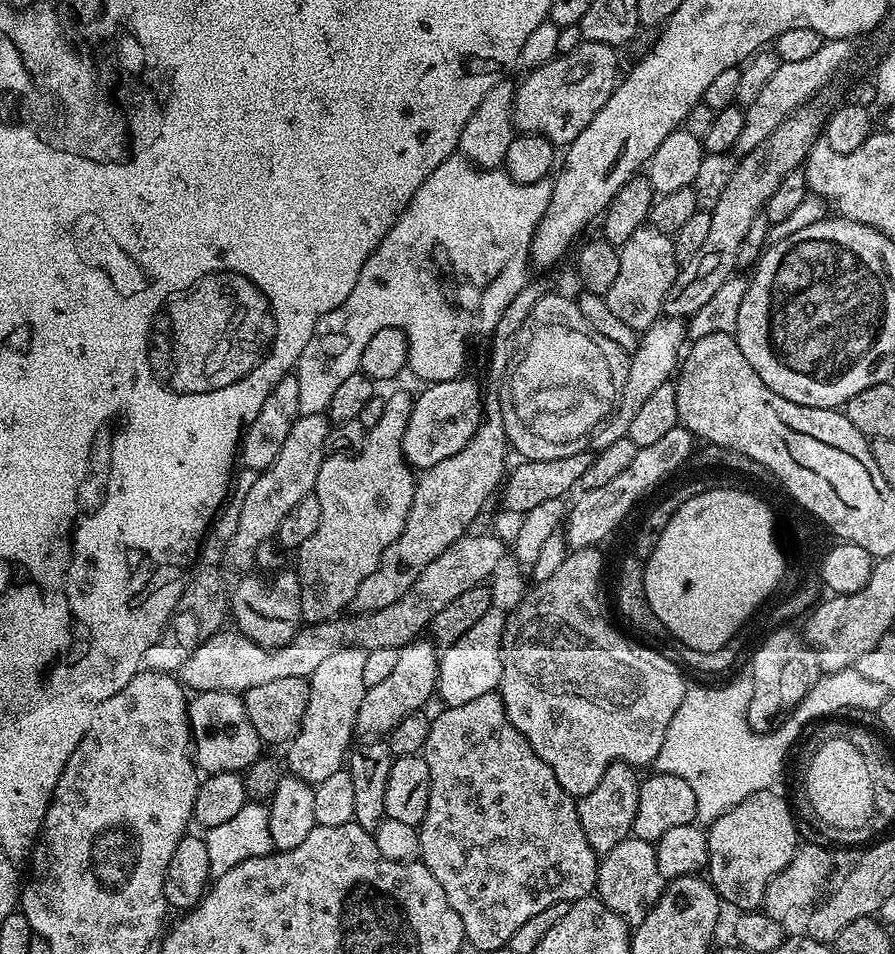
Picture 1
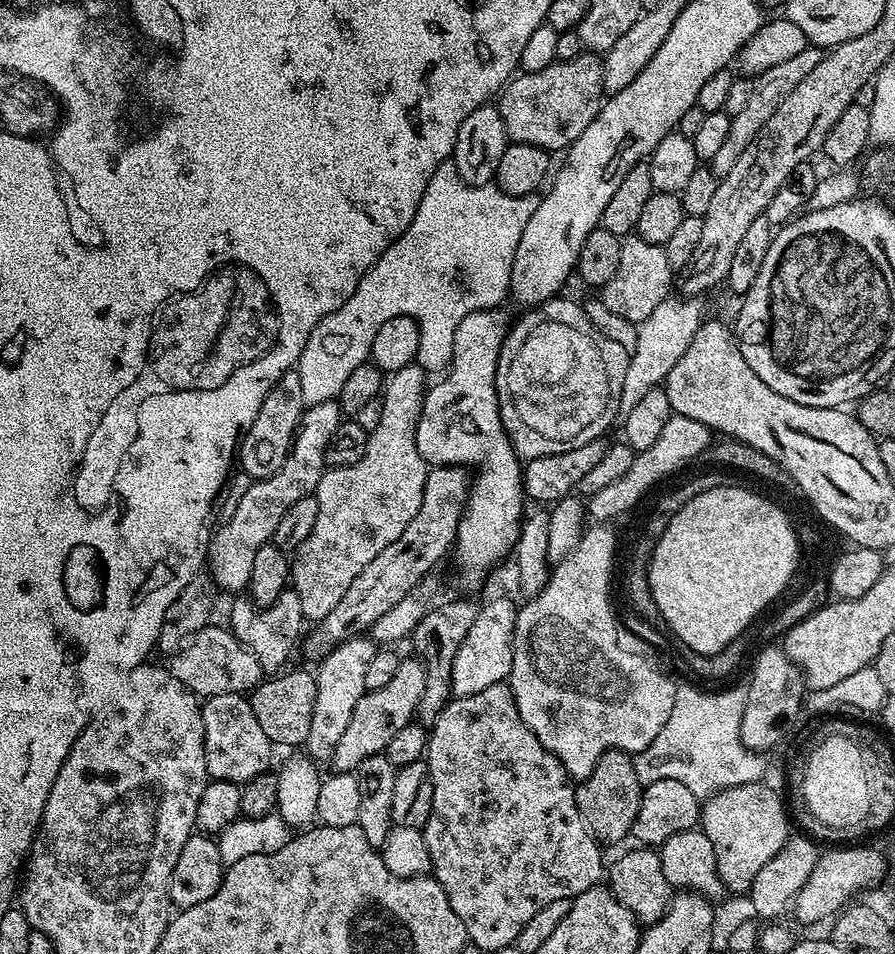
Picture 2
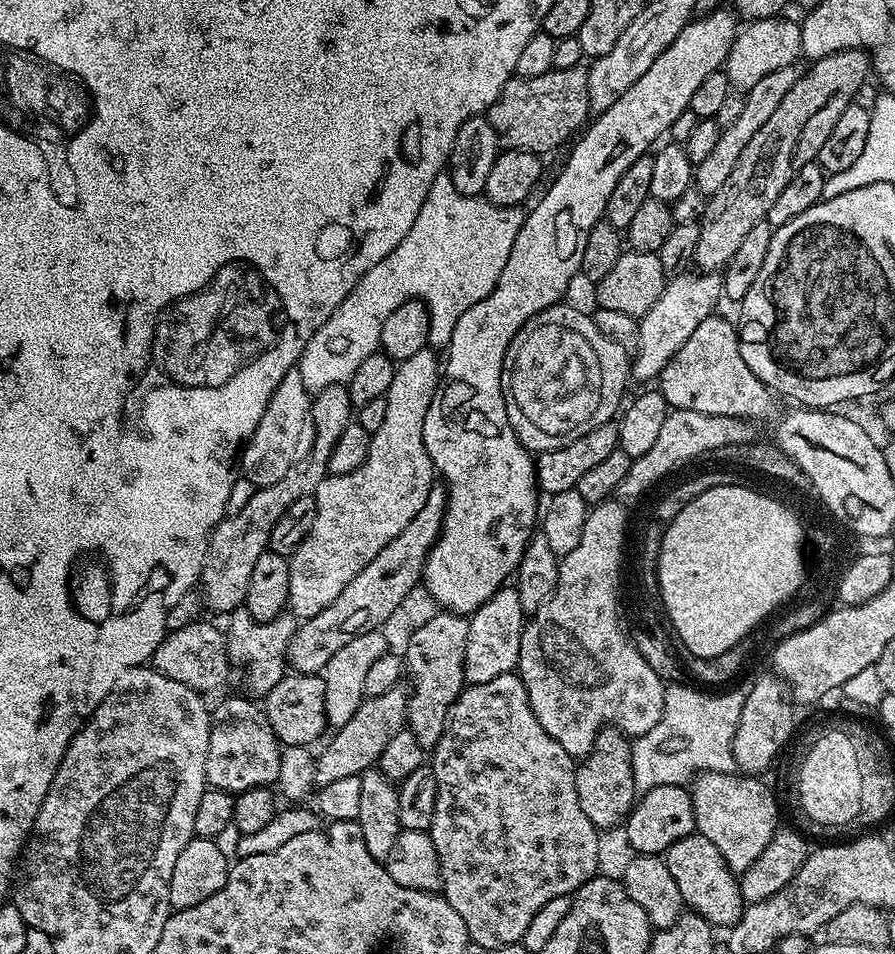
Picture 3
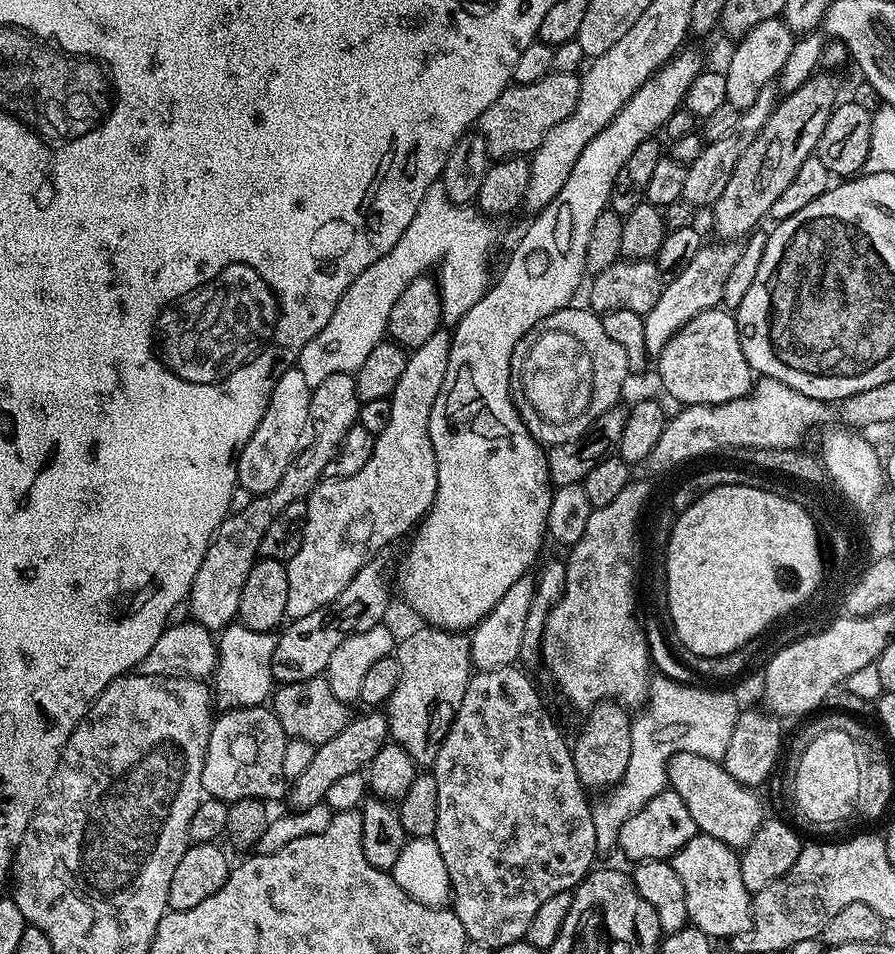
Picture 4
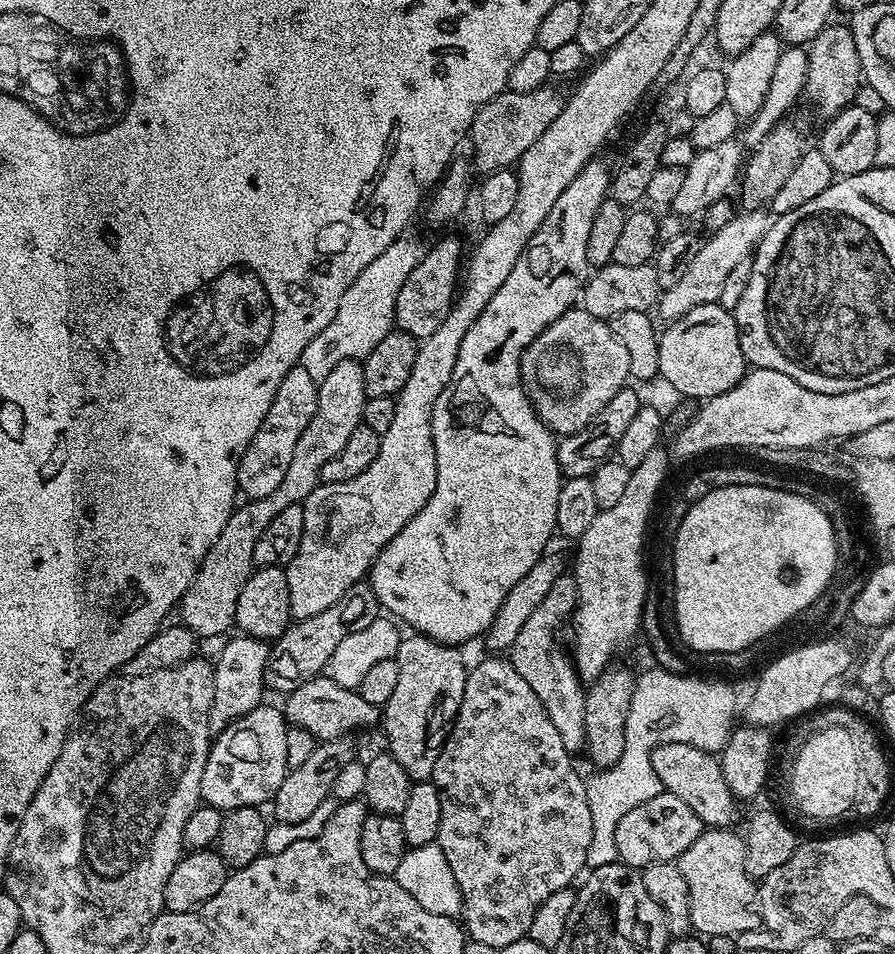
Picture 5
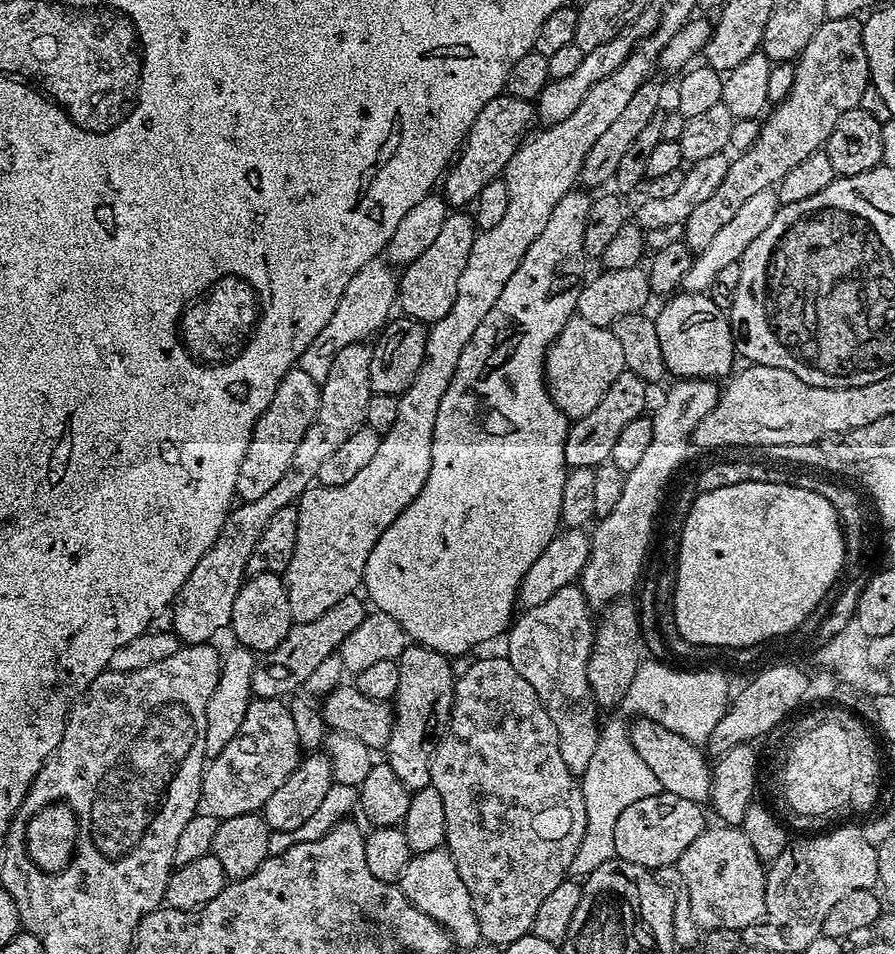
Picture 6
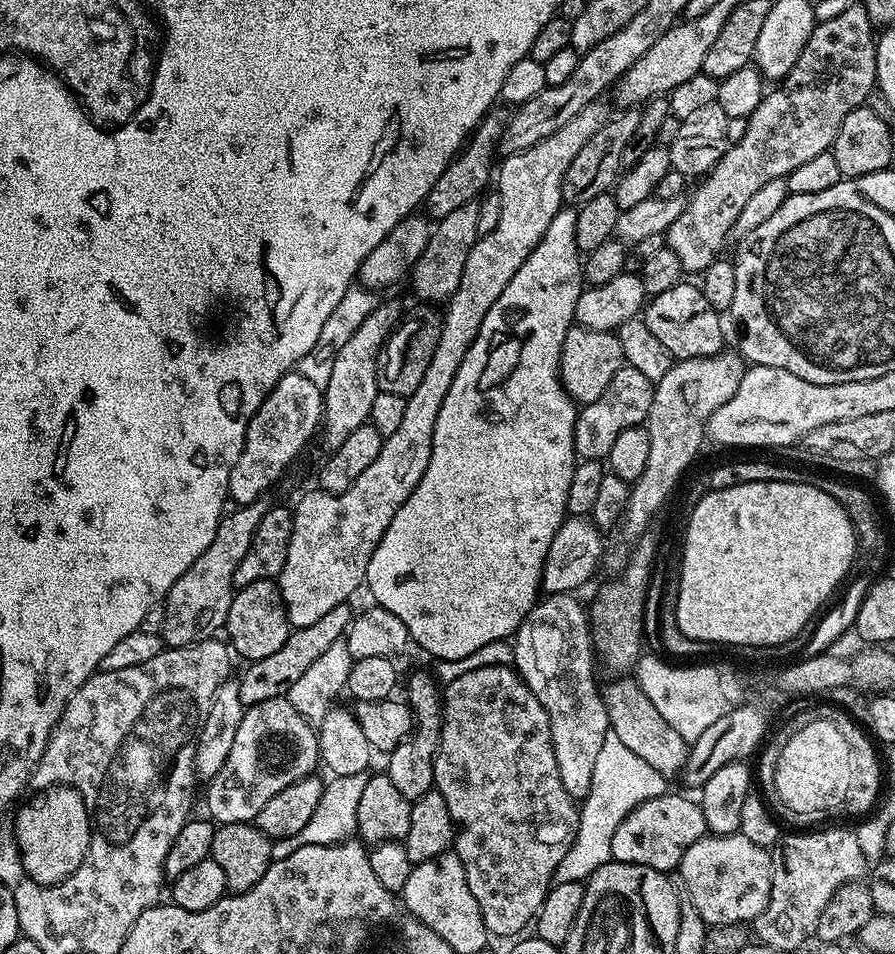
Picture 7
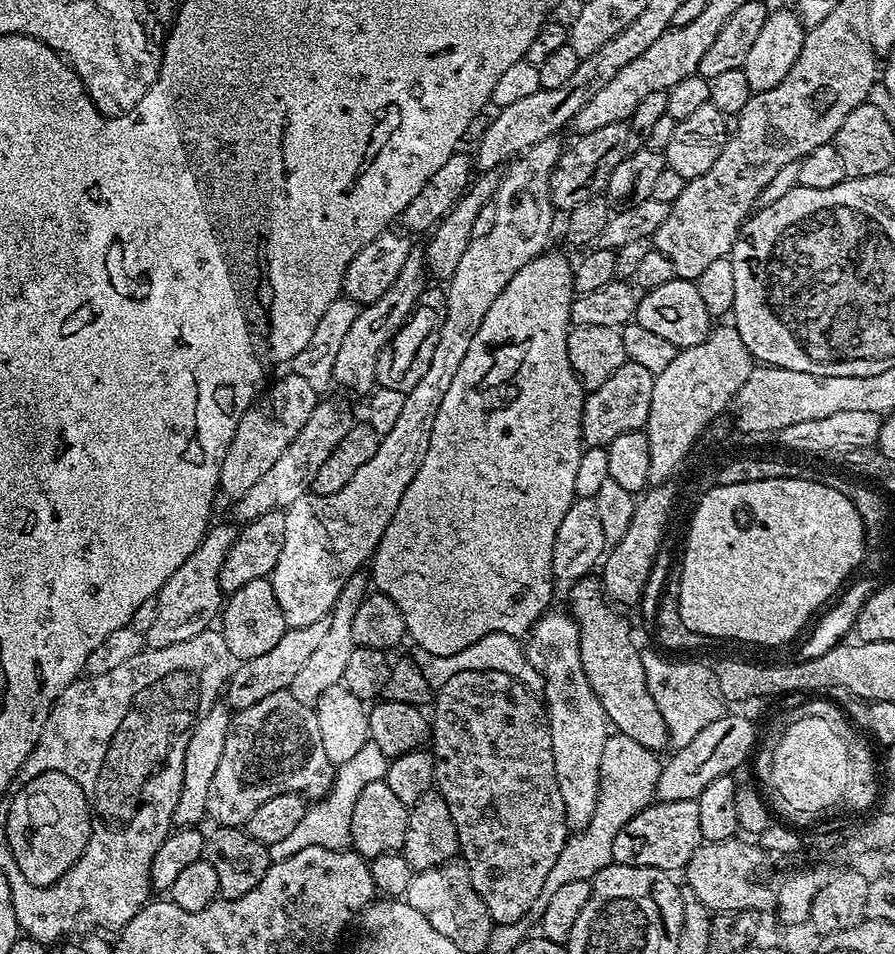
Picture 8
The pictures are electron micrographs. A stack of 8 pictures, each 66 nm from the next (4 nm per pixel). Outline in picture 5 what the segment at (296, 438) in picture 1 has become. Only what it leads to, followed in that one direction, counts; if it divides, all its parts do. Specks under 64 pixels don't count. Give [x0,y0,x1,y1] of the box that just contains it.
[178,360,368,638]

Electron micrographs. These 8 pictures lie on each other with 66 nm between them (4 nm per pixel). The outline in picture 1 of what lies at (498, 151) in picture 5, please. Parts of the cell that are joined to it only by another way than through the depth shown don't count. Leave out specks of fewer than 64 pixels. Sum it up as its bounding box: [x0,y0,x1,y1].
[512,42,620,146]

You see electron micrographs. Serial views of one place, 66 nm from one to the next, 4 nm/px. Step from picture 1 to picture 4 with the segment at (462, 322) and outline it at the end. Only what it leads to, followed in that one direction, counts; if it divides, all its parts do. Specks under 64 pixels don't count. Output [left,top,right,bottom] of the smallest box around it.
[298,183,496,389]

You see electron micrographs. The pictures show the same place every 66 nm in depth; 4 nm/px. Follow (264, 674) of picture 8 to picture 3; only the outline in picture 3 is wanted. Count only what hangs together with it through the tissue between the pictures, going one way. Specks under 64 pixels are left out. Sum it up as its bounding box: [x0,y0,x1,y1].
[287,486,448,673]

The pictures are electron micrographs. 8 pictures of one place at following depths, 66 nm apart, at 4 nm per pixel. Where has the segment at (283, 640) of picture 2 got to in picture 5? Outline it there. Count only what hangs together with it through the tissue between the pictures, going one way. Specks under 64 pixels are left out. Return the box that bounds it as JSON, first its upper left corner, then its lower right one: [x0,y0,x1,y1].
[208,635,269,734]

